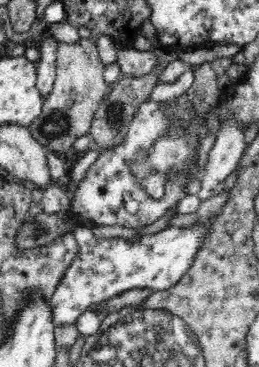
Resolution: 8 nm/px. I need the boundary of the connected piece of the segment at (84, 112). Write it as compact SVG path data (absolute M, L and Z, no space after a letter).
M82 38L80 43L62 43L58 47L54 84L43 96L40 114L27 127L48 152L66 157L72 152L74 141L89 133L96 106L109 91L102 76L103 67L93 41Z

